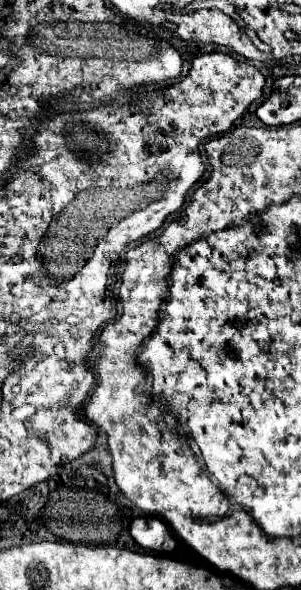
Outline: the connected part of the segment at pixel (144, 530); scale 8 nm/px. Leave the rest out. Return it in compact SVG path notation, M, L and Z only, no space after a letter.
M151 516L135 518L131 522L129 532L141 548L151 550L155 554L169 554L177 548L177 540L171 536L169 526L159 518L151 518Z

